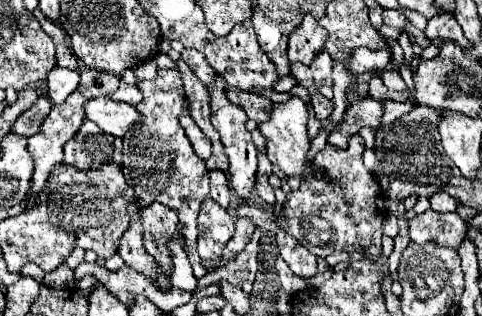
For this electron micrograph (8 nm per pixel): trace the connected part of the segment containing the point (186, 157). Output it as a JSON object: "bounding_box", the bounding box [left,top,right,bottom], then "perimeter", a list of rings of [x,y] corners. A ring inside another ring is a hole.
{"bounding_box":[122,70,208,278],"perimeter":[[[162,70],[160,80],[154,82],[140,82],[138,88],[144,94],[142,102],[136,104],[136,110],[144,116],[146,130],[134,128],[124,136],[124,160],[122,160],[122,172],[128,178],[128,186],[136,192],[136,196],[142,200],[142,204],[160,202],[174,210],[178,210],[180,218],[180,232],[186,238],[186,252],[188,260],[194,268],[194,276],[202,278],[208,274],[208,270],[202,266],[202,260],[196,252],[196,216],[200,210],[200,202],[208,196],[208,170],[202,158],[196,158],[196,152],[192,150],[192,144],[188,142],[188,136],[184,134],[184,128],[180,126],[178,118],[188,114],[186,110],[186,94],[184,88],[180,88],[180,72],[176,70]]]}

